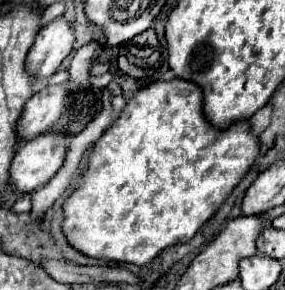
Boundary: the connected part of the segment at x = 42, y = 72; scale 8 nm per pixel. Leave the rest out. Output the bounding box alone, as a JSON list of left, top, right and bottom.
[28,17,74,77]

